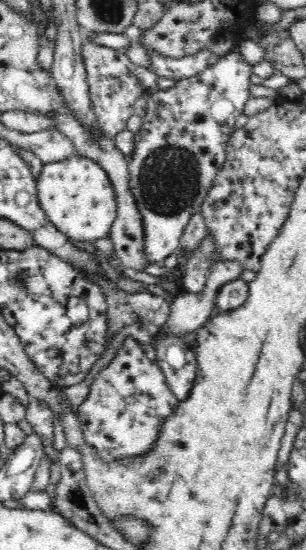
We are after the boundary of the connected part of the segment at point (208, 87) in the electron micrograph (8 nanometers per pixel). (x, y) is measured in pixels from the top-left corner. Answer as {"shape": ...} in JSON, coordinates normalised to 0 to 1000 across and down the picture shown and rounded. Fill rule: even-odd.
{"shape":[[[758,89],[650,135],[582,145],[542,165],[510,165],[474,175],[480,198],[461,213],[464,231],[444,242],[444,278],[418,289],[418,305],[425,345],[444,360],[471,404],[477,462],[490,476],[516,480],[572,460],[627,391],[657,387],[660,369],[696,335],[699,320],[742,291],[742,262],[768,235],[771,213],[791,209],[804,185],[820,178],[820,136],[824,122]]]}

